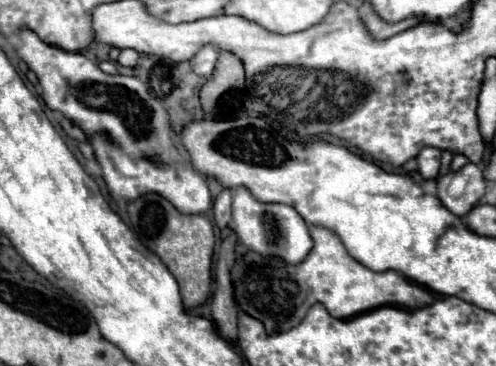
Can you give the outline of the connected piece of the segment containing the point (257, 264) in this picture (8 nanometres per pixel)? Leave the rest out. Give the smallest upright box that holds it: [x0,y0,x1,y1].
[230,226,434,334]

